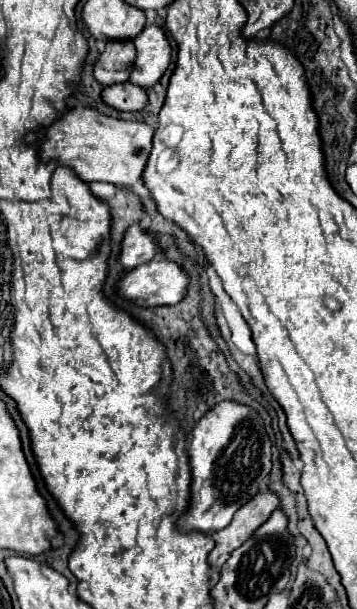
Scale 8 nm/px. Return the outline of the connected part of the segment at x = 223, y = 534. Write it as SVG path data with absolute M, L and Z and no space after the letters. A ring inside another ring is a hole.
M271 491L259 493L257 497L253 497L253 501L249 501L249 505L243 505L237 511L237 517L233 517L233 521L225 529L211 535L215 547L207 557L209 565L213 569L219 569L231 557L231 553L243 545L243 541L253 537L253 533L271 517L277 505L279 499Z

